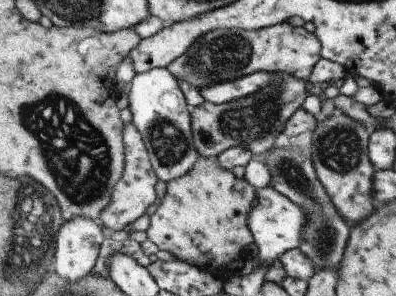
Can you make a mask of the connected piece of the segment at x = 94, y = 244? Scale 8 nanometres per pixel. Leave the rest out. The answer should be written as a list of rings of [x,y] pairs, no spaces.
[[[78,216],[62,225],[53,269],[66,280],[80,280],[93,272],[100,258],[106,231],[94,218]]]

